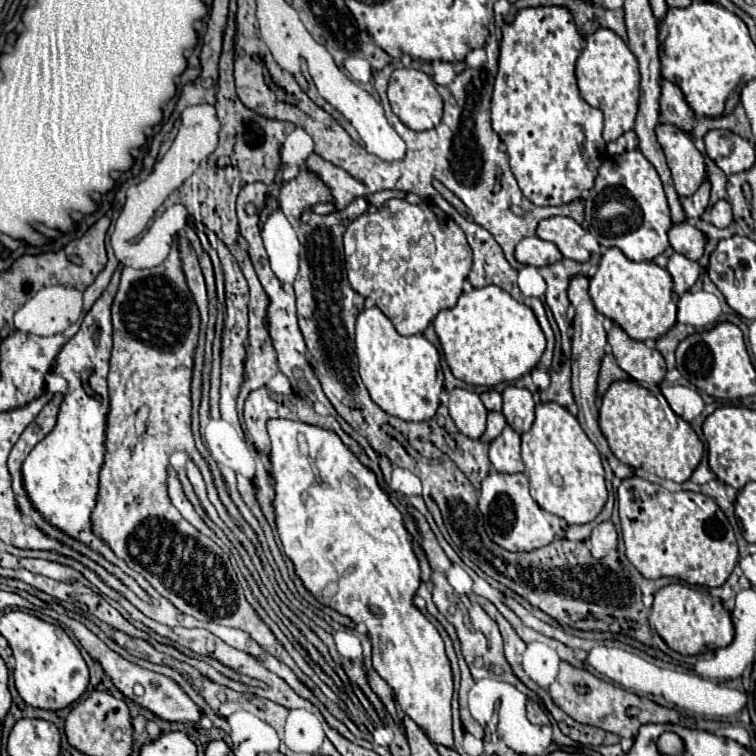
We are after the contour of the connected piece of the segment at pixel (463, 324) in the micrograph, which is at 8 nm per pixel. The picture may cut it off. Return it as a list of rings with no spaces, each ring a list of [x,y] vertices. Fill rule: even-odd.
[[[496,285],[462,293],[456,307],[436,315],[434,329],[454,377],[468,385],[494,387],[502,381],[520,379],[536,367],[546,349],[544,333],[532,309]]]

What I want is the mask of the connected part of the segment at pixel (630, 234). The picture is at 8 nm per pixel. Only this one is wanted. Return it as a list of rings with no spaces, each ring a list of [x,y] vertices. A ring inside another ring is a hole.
[[[628,151],[610,157],[600,167],[596,183],[586,199],[586,219],[582,225],[598,239],[600,245],[618,247],[632,261],[650,261],[668,247],[666,233],[672,221],[666,195],[656,169],[652,167],[652,163],[648,163],[648,159],[644,159],[644,155],[640,155],[640,151]],[[612,203],[624,205],[626,211],[622,209],[622,213],[608,219],[600,217],[600,209]]]

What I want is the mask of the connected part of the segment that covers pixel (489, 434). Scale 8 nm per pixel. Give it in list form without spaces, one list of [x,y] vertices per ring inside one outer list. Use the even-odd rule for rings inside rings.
[[[490,411],[488,413],[488,427],[486,427],[486,433],[484,433],[484,437],[488,439],[488,441],[492,441],[496,435],[500,435],[500,431],[506,427],[506,417],[502,415],[502,413],[498,413],[498,411]]]

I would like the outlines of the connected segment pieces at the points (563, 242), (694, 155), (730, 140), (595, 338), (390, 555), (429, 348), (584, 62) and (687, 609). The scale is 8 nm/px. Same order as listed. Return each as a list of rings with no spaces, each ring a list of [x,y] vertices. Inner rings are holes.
[[[548,217],[548,219],[542,219],[538,223],[538,229],[536,229],[536,235],[540,239],[552,241],[566,259],[574,259],[578,263],[590,261],[590,251],[586,251],[580,245],[580,237],[584,233],[586,231],[572,217]]]
[[[660,123],[656,137],[664,149],[676,193],[680,197],[694,195],[708,177],[704,155],[696,149],[692,139],[672,123]]]
[[[714,129],[704,135],[706,155],[726,173],[748,171],[754,165],[754,145],[726,129]]]
[[[574,275],[570,279],[570,285],[568,285],[568,299],[574,307],[574,337],[572,337],[572,393],[574,393],[574,399],[580,407],[580,413],[578,413],[578,421],[582,425],[582,429],[586,431],[586,435],[590,437],[590,441],[598,447],[598,451],[602,453],[602,457],[610,457],[610,449],[608,449],[608,443],[604,439],[604,435],[600,433],[600,427],[596,423],[596,405],[594,405],[594,399],[596,399],[596,377],[598,377],[598,371],[600,371],[600,361],[606,353],[606,331],[604,331],[604,315],[600,315],[588,295],[588,277],[584,275]]]
[[[268,419],[266,425],[272,441],[272,507],[284,553],[294,563],[296,575],[318,603],[336,609],[340,615],[368,629],[374,669],[394,689],[402,711],[418,723],[432,743],[452,747],[450,661],[438,629],[414,605],[414,595],[420,587],[420,567],[404,515],[394,507],[376,475],[358,461],[334,431],[290,419]]]
[[[370,307],[364,309],[356,321],[356,355],[360,377],[372,401],[380,405],[388,415],[400,417],[404,421],[428,421],[436,415],[436,409],[440,405],[440,393],[444,391],[444,373],[440,367],[438,349],[424,335],[398,335],[390,319],[378,307]]]
[[[598,29],[586,37],[584,49],[576,61],[576,79],[584,101],[588,101],[592,107],[598,105],[598,109],[604,113],[602,137],[606,141],[616,141],[622,133],[634,127],[640,95],[638,59],[614,31]]]
[[[670,583],[656,591],[649,624],[670,649],[682,655],[698,655],[708,649],[728,647],[734,639],[730,613],[724,609],[720,599],[712,597],[706,589],[690,587],[684,583]]]

